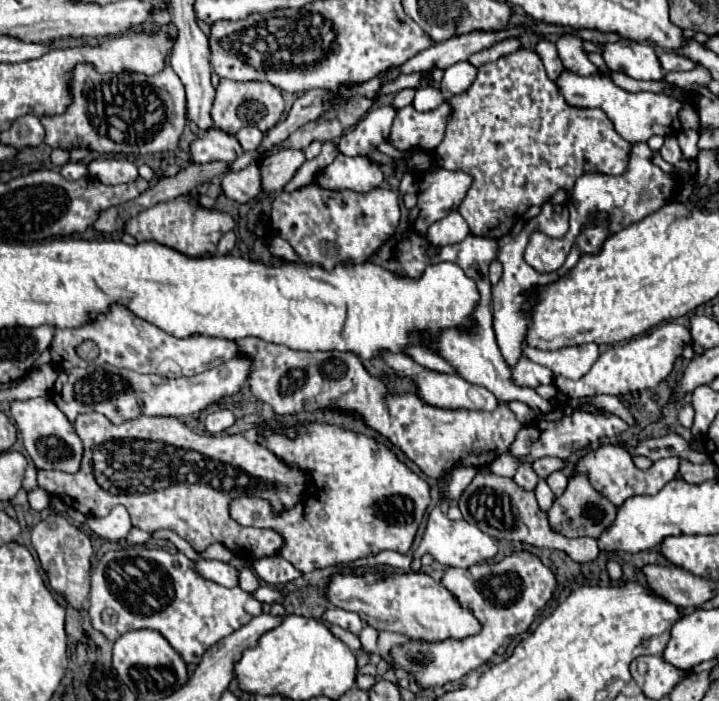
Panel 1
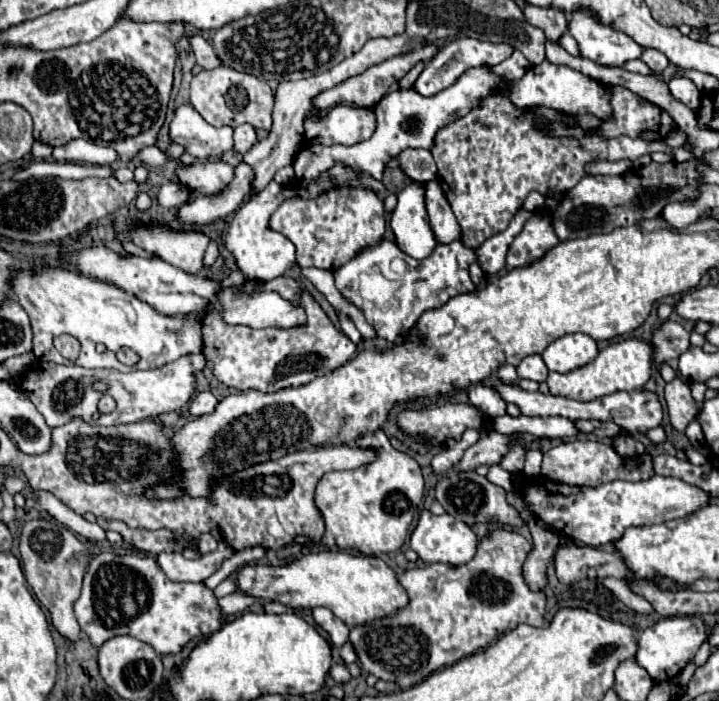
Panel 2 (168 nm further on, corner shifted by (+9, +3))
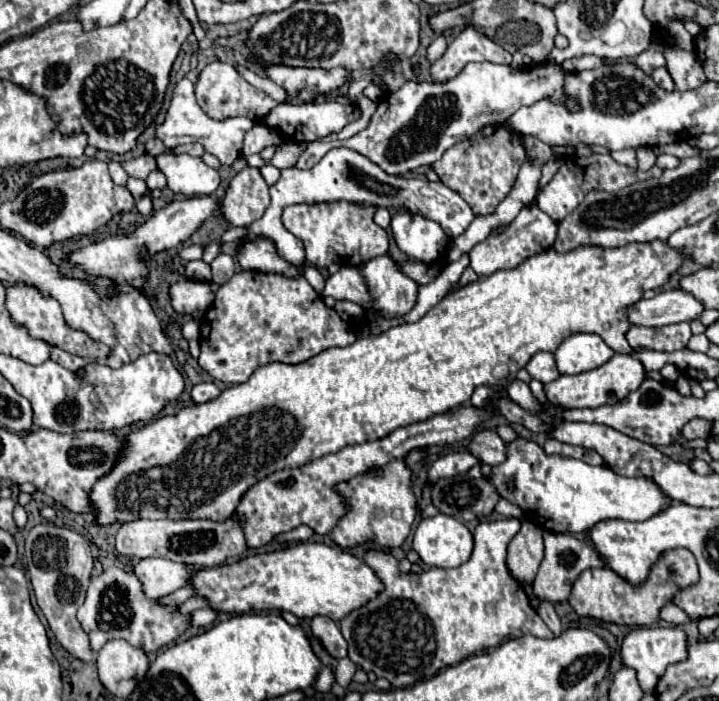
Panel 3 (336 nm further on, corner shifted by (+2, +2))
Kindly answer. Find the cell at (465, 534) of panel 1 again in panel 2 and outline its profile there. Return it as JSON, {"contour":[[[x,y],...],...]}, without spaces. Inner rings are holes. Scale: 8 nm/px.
{"contour":[[[422,511],[418,525],[410,537],[410,549],[418,553],[418,557],[424,563],[448,563],[448,565],[464,565],[468,563],[478,547],[478,537],[476,533],[462,521],[454,519],[452,515],[432,515],[430,511]]]}

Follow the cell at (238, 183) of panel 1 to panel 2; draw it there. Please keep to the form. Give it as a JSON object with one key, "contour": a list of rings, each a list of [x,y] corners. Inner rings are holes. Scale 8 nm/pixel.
{"contour":[[[222,161],[184,165],[178,169],[178,177],[196,195],[216,195],[234,179],[234,167]]]}

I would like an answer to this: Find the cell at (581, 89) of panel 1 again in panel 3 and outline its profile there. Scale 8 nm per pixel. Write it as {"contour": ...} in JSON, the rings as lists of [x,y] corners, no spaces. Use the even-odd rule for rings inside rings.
{"contour":[[[469,62],[453,80],[443,84],[409,80],[397,92],[389,92],[381,98],[369,128],[347,140],[311,142],[301,154],[297,168],[313,168],[321,156],[335,146],[347,146],[367,156],[387,174],[405,174],[419,166],[431,166],[453,144],[473,136],[483,126],[501,124],[517,108],[533,104],[533,100],[549,96],[551,100],[569,104],[569,108],[577,108],[577,102],[565,98],[561,92],[565,76],[567,70],[559,64],[537,64],[515,70],[491,62]]]}

